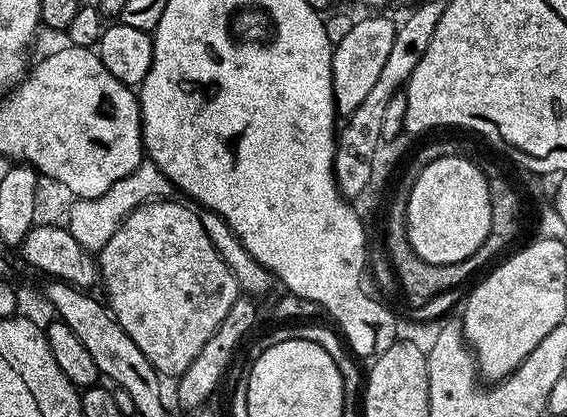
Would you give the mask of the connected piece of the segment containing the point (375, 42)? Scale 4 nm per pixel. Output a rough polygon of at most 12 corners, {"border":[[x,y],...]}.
{"border":[[361,18],[333,47],[338,115],[371,92],[397,22]]}

